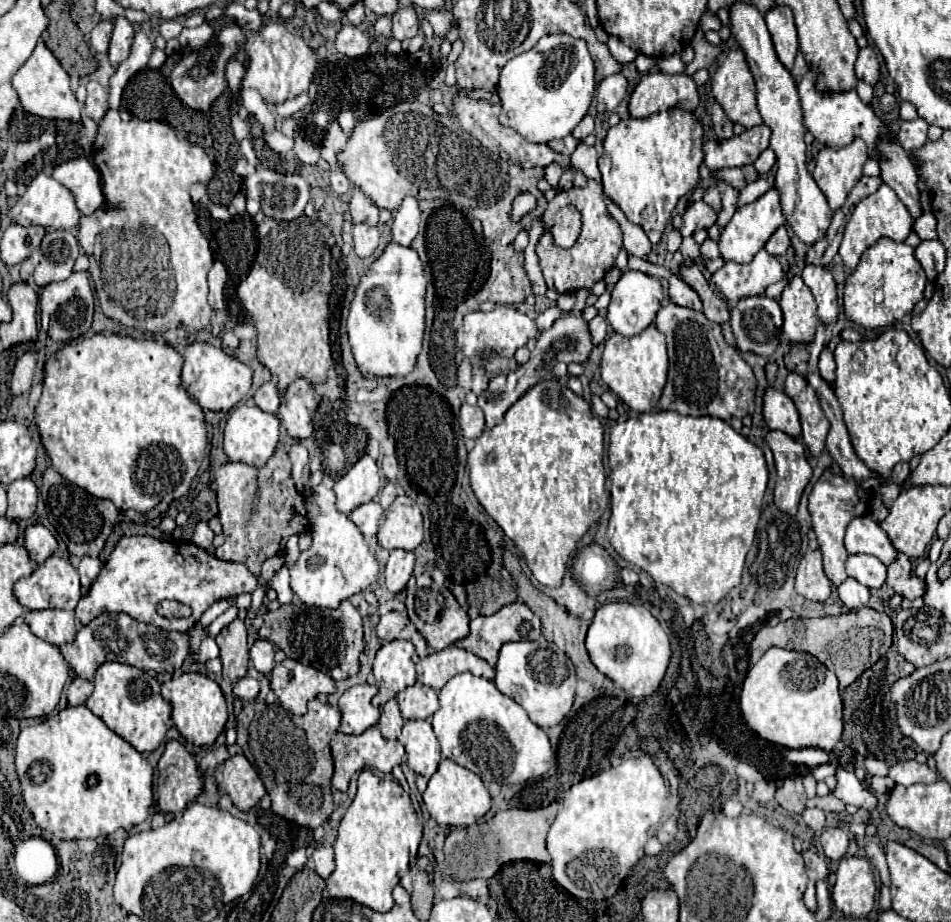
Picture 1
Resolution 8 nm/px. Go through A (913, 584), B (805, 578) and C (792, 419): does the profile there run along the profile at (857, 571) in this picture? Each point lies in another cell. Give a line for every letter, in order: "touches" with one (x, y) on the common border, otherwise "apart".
A: touches (887, 574)
B: apart
C: apart

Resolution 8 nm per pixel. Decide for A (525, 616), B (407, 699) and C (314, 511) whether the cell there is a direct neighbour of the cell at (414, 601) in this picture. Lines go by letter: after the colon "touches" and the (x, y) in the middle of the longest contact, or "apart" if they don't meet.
A: touches (468, 632)
B: apart
C: apart

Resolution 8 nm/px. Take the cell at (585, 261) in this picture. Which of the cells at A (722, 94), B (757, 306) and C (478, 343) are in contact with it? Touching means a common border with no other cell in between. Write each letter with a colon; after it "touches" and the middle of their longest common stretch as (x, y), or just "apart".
A: apart
B: apart
C: apart

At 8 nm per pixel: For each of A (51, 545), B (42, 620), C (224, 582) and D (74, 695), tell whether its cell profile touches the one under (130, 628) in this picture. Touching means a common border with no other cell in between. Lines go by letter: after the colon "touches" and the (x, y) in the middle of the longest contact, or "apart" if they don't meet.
A: apart
B: touches (70, 642)
C: touches (120, 612)
D: touches (84, 678)

